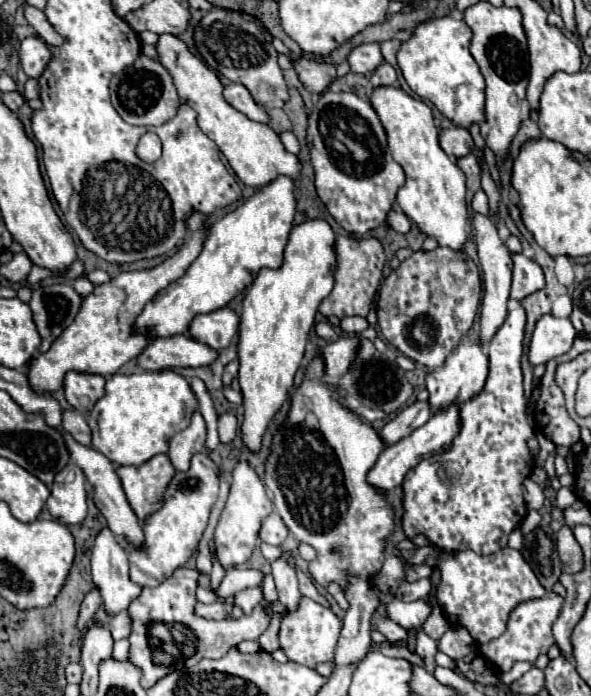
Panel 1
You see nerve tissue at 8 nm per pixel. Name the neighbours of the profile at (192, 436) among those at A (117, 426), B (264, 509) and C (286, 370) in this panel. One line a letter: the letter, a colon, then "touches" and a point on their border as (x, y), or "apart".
A: touches (179, 431)
B: apart
C: apart

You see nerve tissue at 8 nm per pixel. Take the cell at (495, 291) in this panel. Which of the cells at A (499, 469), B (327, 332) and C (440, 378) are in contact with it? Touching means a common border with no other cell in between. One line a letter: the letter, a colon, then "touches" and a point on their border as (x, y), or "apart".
A: touches (501, 325)
B: apart
C: touches (478, 341)

